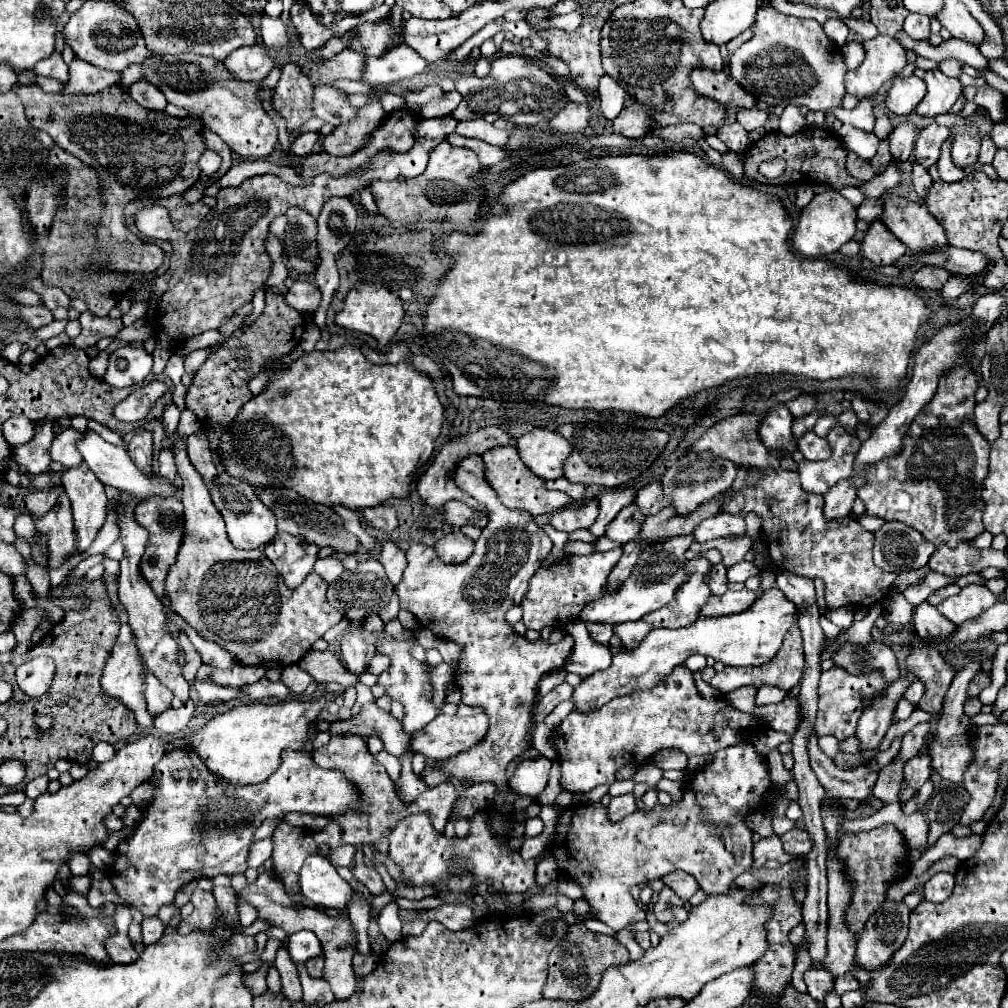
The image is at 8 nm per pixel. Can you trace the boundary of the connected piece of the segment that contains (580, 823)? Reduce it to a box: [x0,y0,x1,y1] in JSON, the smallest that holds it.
[548,741,772,931]

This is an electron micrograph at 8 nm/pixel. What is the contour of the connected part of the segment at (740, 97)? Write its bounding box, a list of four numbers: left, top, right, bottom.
[690,69,756,109]

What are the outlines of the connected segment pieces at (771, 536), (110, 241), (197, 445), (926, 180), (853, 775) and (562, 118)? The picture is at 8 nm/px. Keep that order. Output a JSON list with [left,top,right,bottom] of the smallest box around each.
[[720,467,894,609],[16,85,206,273],[186,431,218,481],[912,161,932,197],[808,729,878,801],[548,101,590,135]]

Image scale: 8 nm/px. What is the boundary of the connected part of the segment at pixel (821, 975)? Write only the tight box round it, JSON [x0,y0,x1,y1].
[804,967,834,1001]

